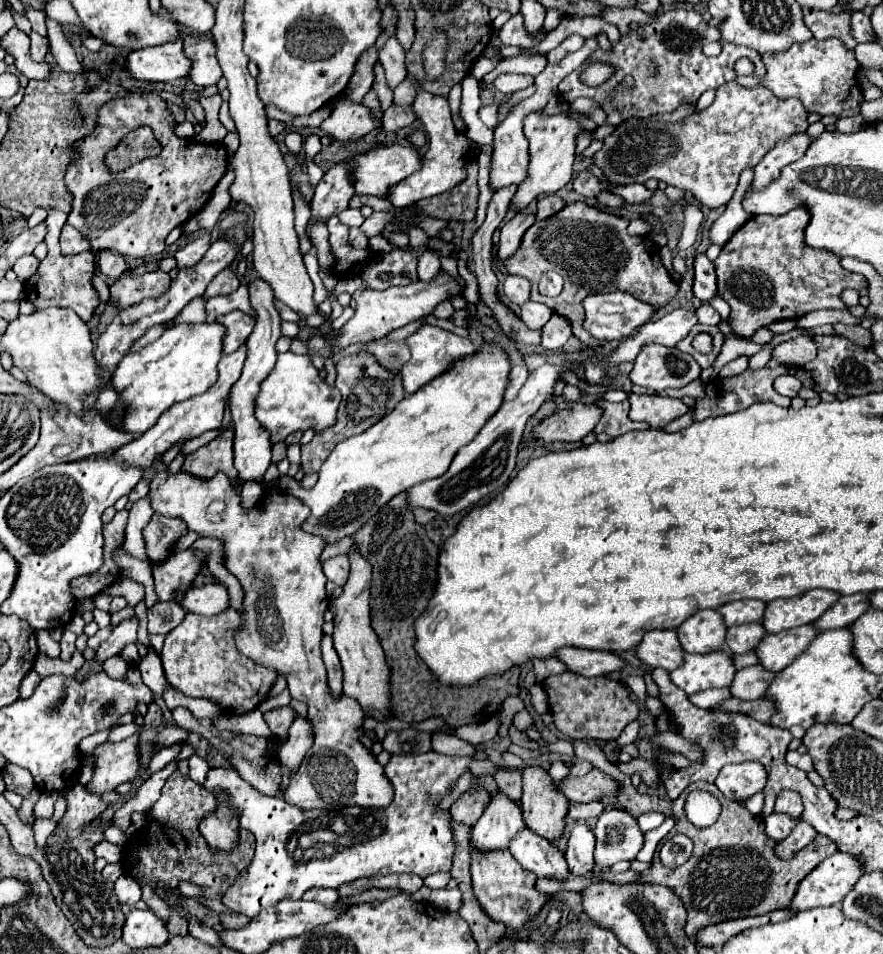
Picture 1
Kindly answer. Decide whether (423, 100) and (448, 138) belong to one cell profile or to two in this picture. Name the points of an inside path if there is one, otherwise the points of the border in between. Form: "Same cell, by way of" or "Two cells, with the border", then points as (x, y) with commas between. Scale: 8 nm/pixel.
Same cell, by way of (448, 126)

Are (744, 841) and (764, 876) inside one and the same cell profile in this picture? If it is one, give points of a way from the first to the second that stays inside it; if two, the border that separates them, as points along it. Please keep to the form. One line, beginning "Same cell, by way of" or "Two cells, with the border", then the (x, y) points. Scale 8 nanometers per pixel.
Same cell, by way of (749, 861)

